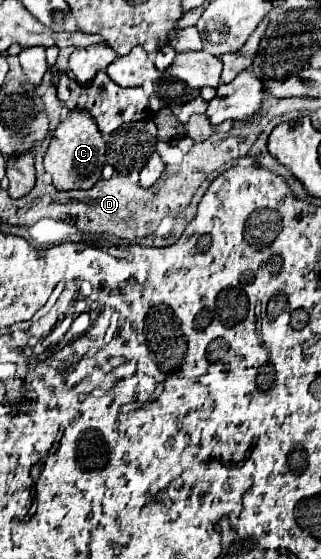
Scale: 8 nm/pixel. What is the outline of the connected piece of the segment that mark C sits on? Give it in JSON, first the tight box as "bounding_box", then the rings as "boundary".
{"bounding_box":[44,107,104,191],"boundary":[[[62,107],[62,119],[58,127],[52,131],[50,145],[44,153],[44,169],[52,177],[52,185],[60,191],[90,189],[102,175],[104,151],[104,139],[100,129],[92,121],[92,115],[88,115],[88,111],[82,111],[80,107]]]}

